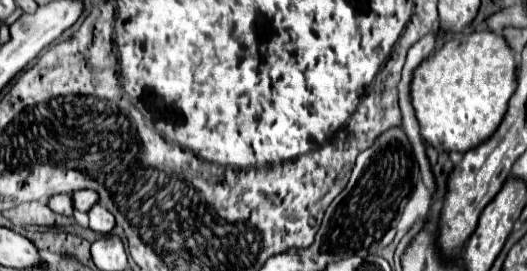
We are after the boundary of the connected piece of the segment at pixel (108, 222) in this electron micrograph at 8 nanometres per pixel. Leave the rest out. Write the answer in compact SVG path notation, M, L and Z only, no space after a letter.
M94 204L88 210L88 218L90 218L90 228L96 232L108 234L114 228L114 216L102 204Z

